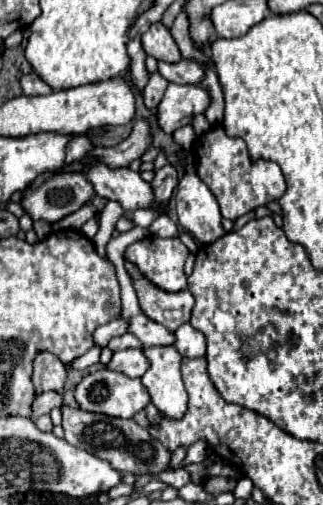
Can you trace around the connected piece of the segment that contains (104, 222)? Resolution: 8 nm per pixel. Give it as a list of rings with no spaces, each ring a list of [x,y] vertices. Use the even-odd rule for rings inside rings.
[[[108,200],[106,206],[104,206],[104,210],[100,212],[100,230],[98,230],[98,234],[92,238],[92,242],[94,242],[94,248],[98,250],[98,254],[100,254],[102,258],[106,258],[106,260],[108,260],[106,244],[110,242],[112,232],[114,232],[114,228],[116,228],[116,222],[118,222],[120,216],[124,216],[124,208],[122,208],[122,204],[116,202],[116,200]]]

